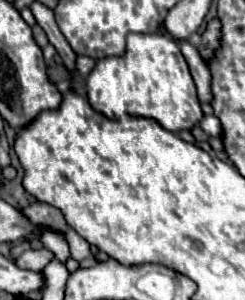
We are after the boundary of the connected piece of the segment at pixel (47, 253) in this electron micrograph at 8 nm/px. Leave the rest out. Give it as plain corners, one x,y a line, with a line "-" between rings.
30,249
30,251
24,251
18,257
18,267
32,269
32,271
42,271
52,259
54,259
54,253
50,249
36,249
36,251

